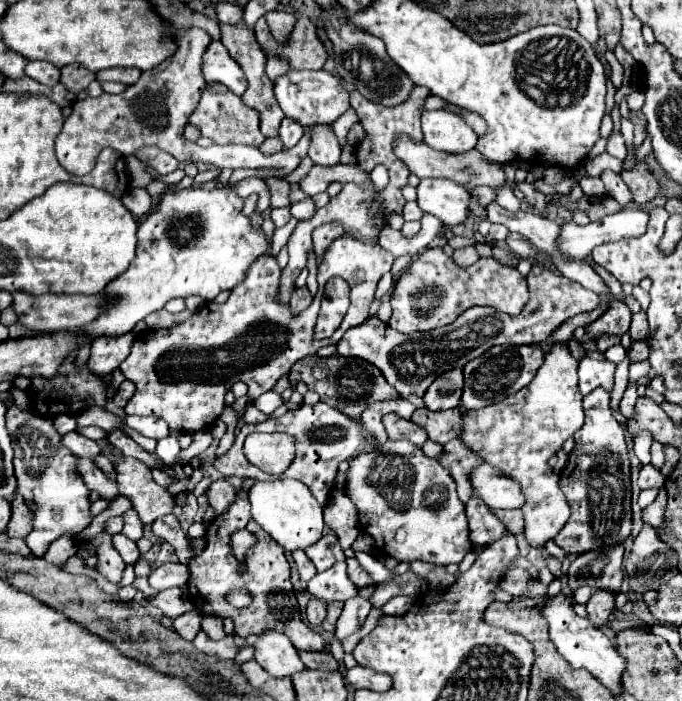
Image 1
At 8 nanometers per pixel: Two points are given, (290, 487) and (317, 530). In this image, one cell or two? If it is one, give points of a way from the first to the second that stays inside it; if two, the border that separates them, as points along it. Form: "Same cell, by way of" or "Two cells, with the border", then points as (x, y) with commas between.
Same cell, by way of (305, 503)

